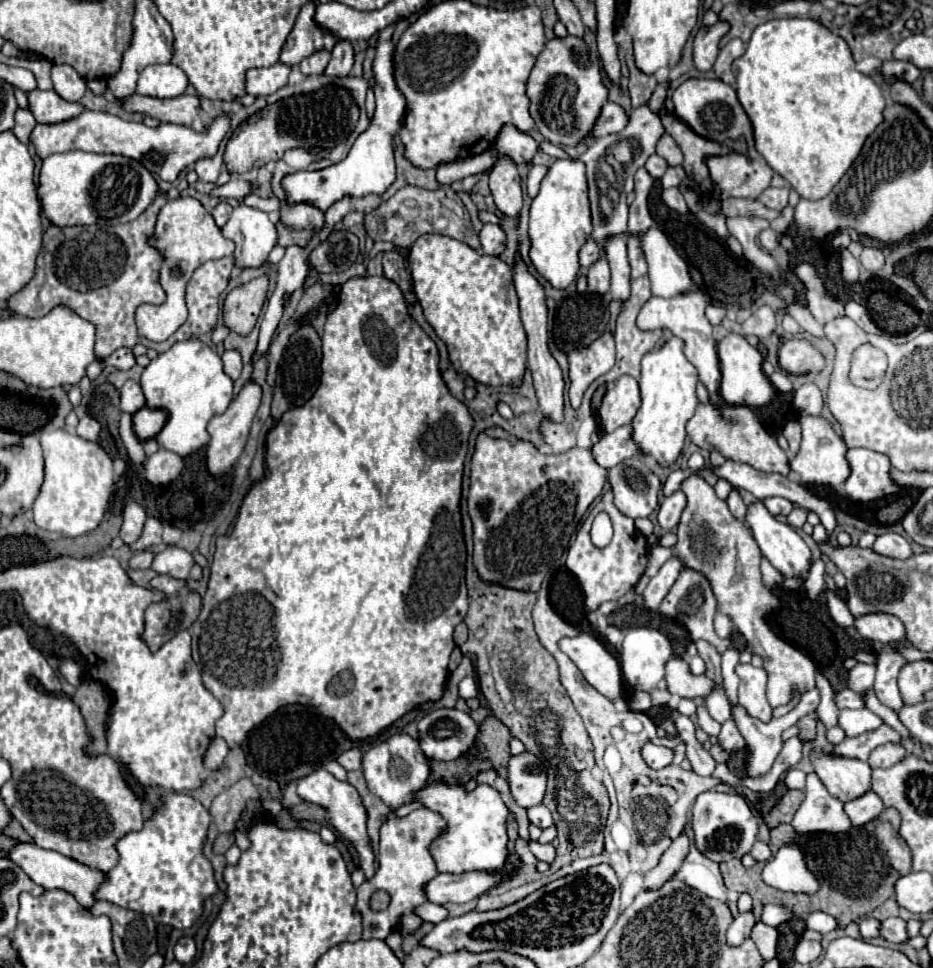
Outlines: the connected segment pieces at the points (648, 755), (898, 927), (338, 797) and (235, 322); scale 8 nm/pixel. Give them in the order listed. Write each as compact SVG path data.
M645 743L643 749L641 749L641 757L645 759L645 763L651 769L663 769L663 767L667 767L671 763L673 751L667 749L667 747L657 747L653 743Z
M889 917L881 921L881 937L889 943L903 943L907 941L907 931L905 931L905 921L899 917Z
M317 769L313 771L311 775L303 777L297 785L297 793L301 799L305 801L311 801L311 803L317 803L317 805L323 805L329 815L327 815L327 825L331 825L333 829L337 829L339 835L343 835L347 841L351 841L355 847L357 847L357 853L359 853L359 863L365 871L365 877L371 877L375 873L375 867L373 867L373 851L371 851L371 845L369 845L369 837L367 837L367 831L365 831L365 809L361 805L361 797L357 793L355 787L351 787L349 783L343 783L343 781L337 781L329 771L325 769Z
M261 275L237 289L233 289L223 305L223 321L225 325L241 337L247 337L261 313L261 307L267 297L269 279Z

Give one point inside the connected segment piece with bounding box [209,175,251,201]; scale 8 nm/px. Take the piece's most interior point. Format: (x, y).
(238, 186)

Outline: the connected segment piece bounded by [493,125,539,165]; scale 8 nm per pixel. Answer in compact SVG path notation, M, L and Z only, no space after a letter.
M511 125L503 127L503 131L499 133L499 139L495 139L493 145L495 145L497 149L501 149L501 153L511 155L517 165L529 163L529 161L533 159L533 155L537 153L537 149L539 149L539 145L535 143L533 137L517 131L517 129L511 127Z

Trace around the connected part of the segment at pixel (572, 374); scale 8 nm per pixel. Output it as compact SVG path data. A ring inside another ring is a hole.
M603 333L589 347L575 349L569 355L569 399L571 407L579 409L585 389L615 363L615 343L611 333Z

